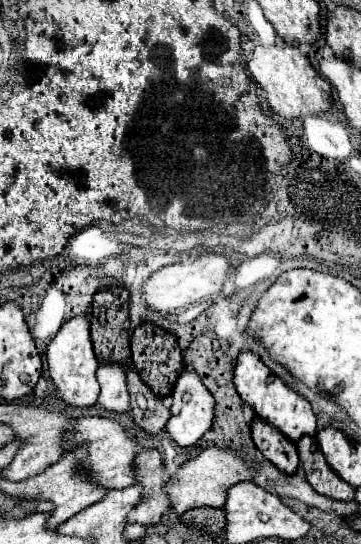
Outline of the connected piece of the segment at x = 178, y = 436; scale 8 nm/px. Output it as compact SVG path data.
M185 368L171 394L171 416L165 426L167 434L179 446L193 446L213 420L213 396L201 384L199 376Z

